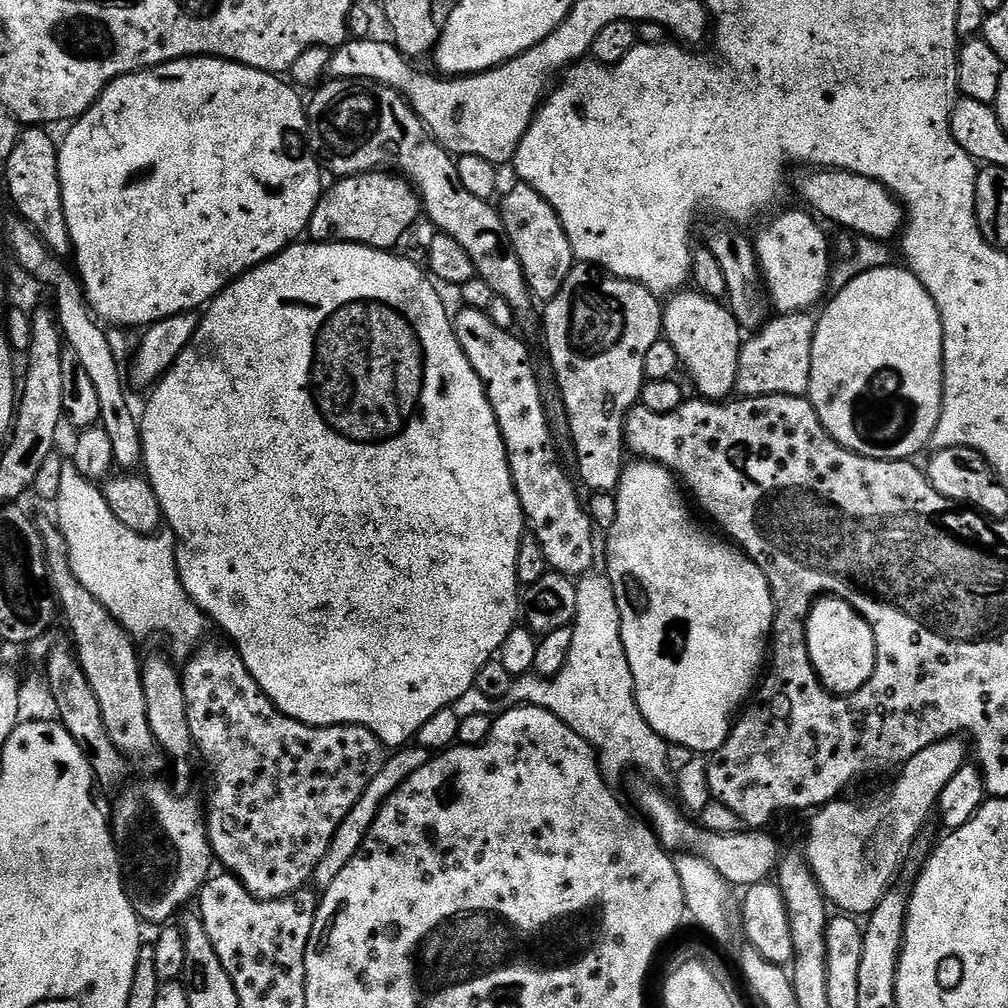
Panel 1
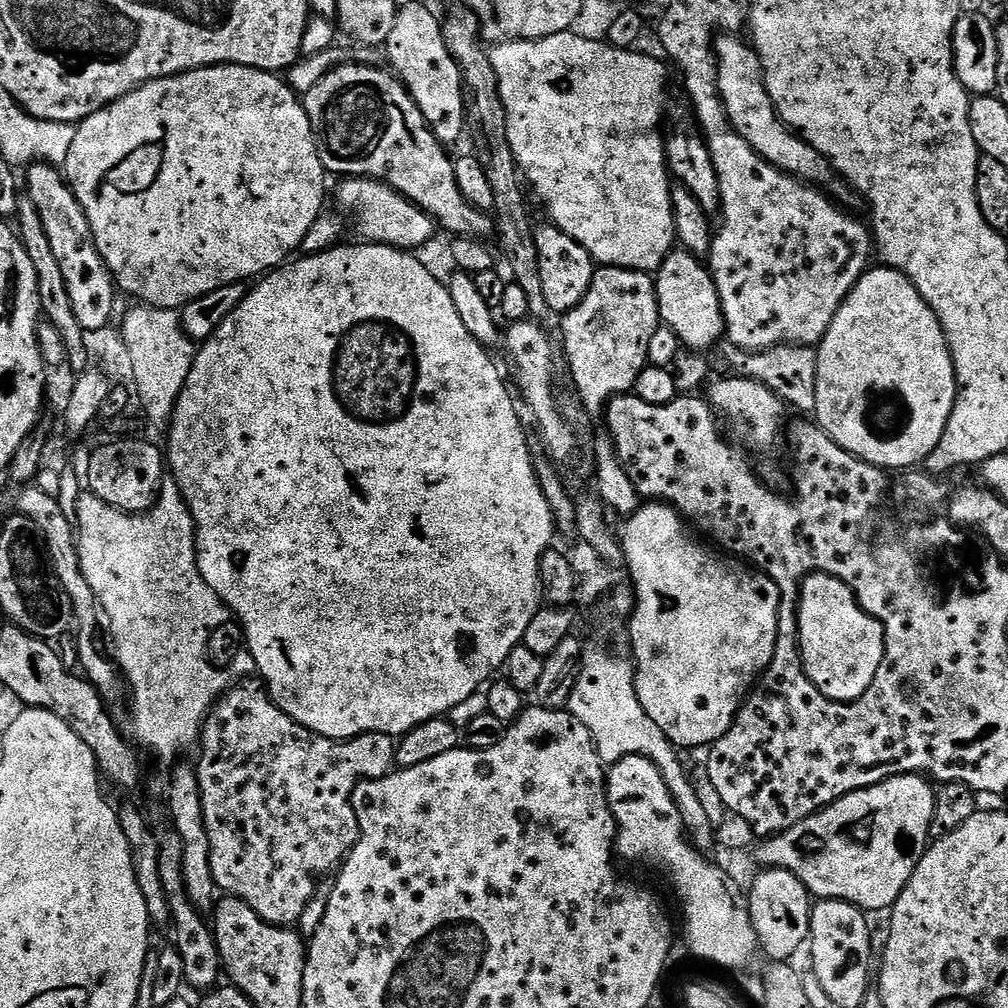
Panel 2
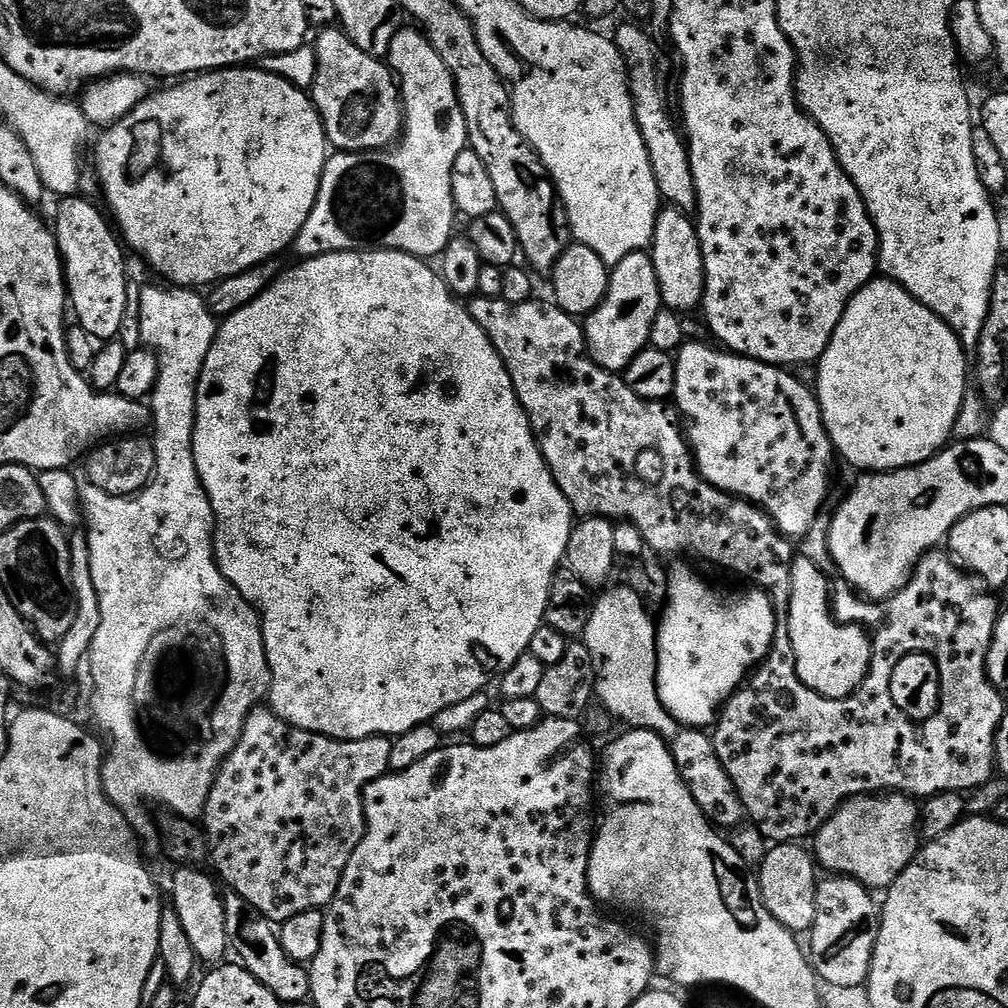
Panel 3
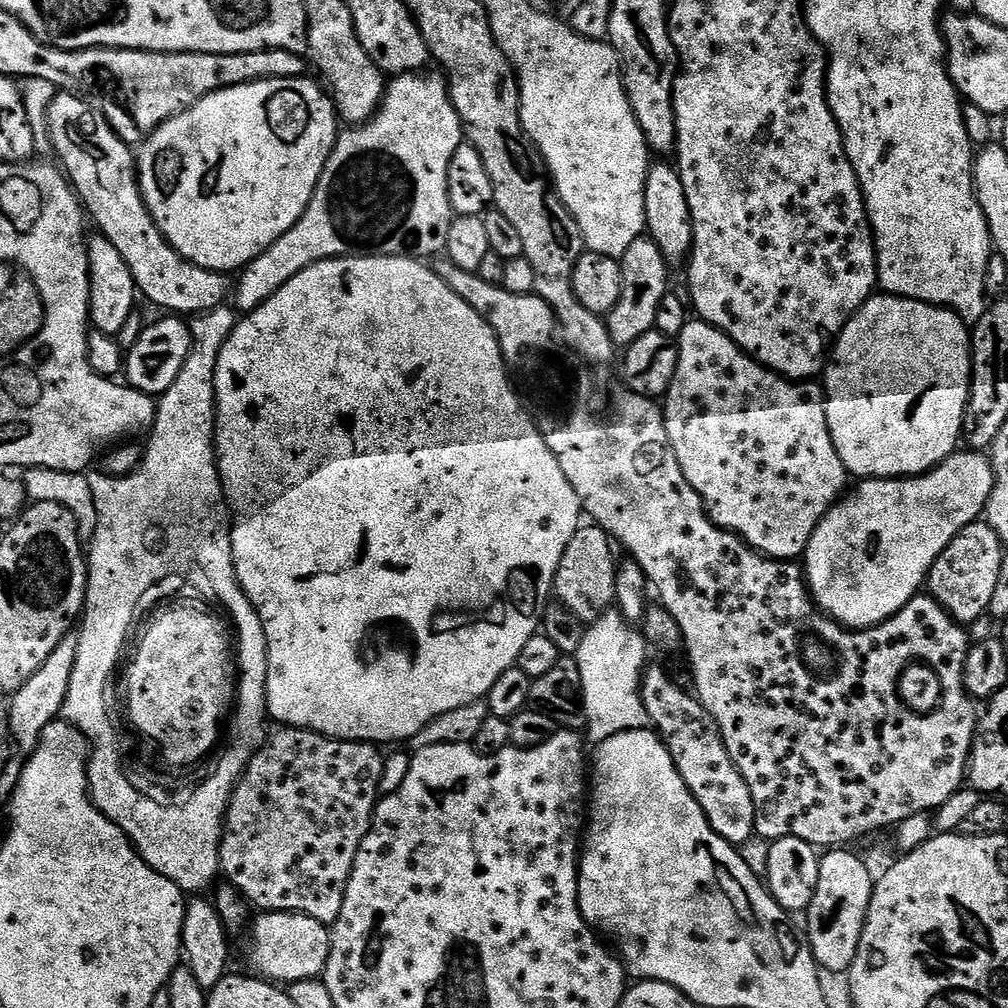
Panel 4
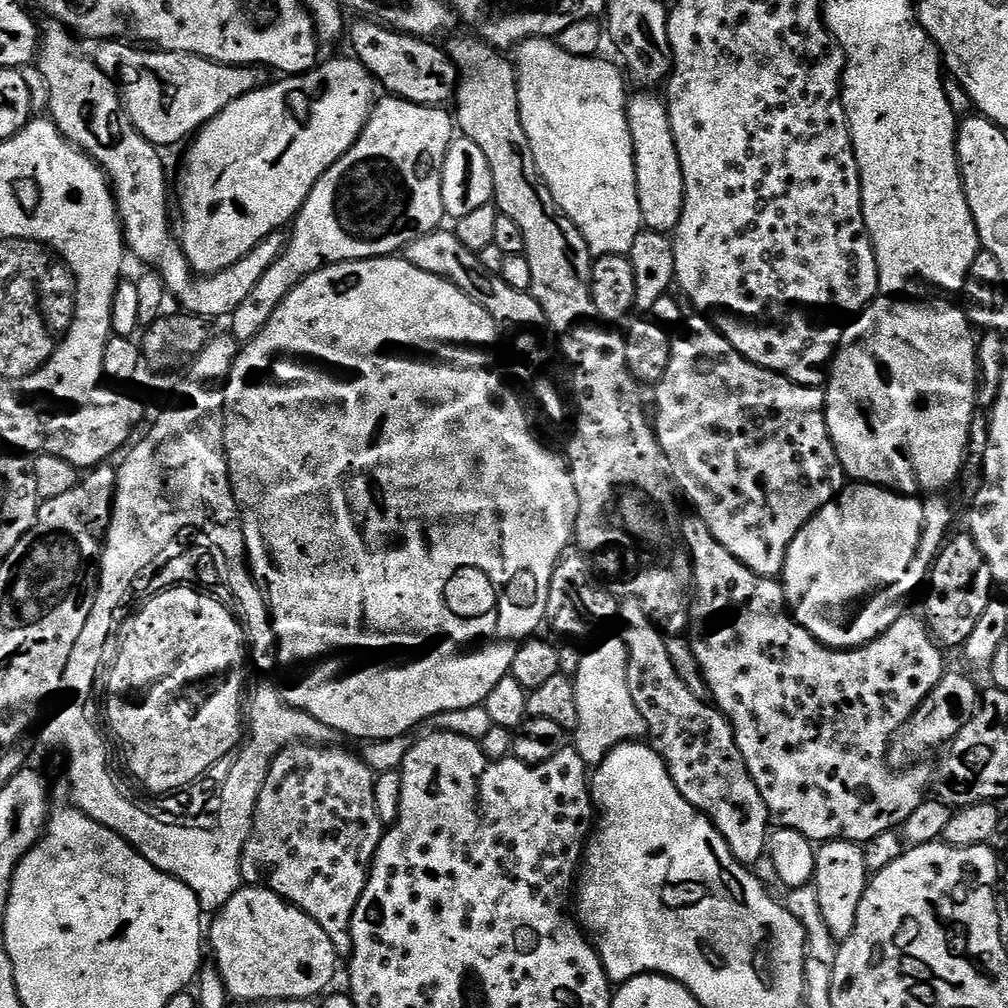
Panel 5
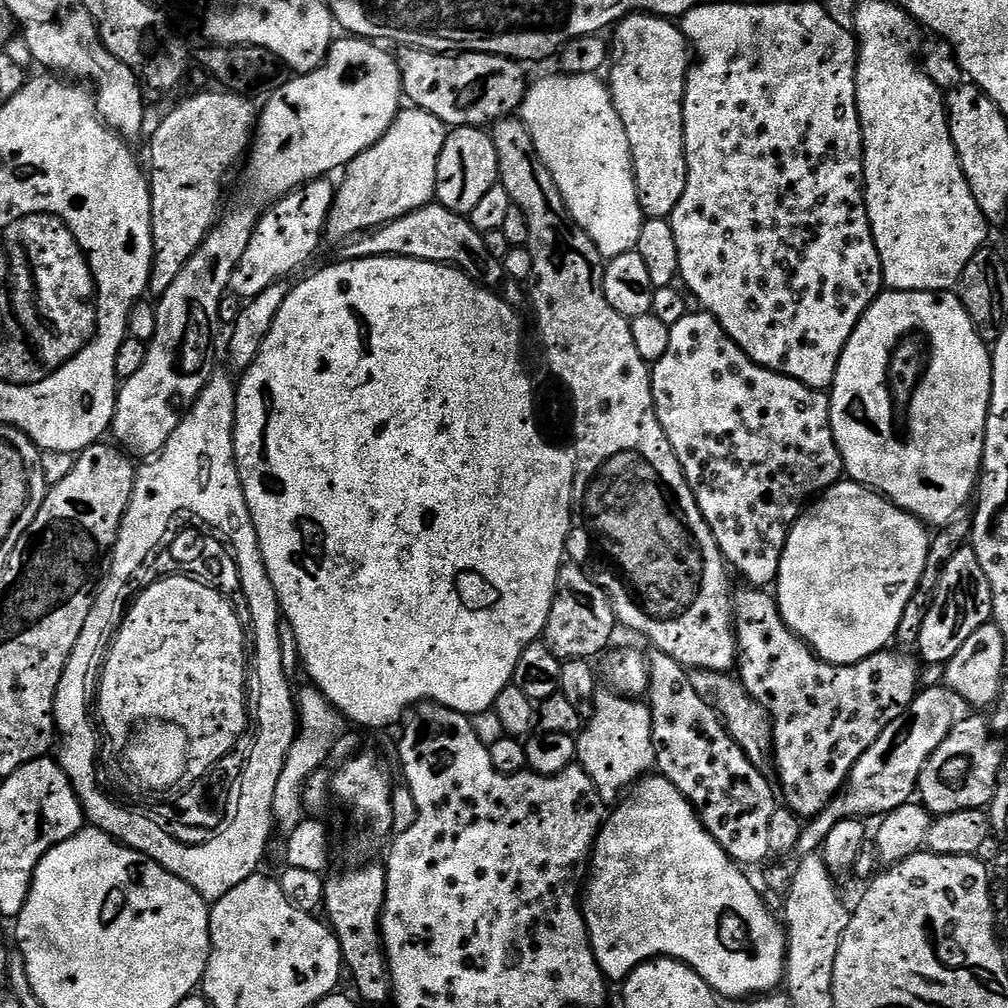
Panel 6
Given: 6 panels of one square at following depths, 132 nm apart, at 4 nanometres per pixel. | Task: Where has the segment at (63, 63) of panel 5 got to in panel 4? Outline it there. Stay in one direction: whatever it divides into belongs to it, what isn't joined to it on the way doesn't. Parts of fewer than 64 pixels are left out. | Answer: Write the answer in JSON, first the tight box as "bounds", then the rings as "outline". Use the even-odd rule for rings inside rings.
{"bounds":[48,91,230,314],"outline":[[[61,91],[54,98],[48,111],[48,138],[51,151],[56,151],[57,158],[55,159],[59,167],[76,191],[81,204],[84,205],[87,219],[91,223],[93,220],[96,223],[95,231],[106,237],[118,249],[118,254],[122,254],[126,266],[130,266],[130,274],[143,299],[145,296],[150,303],[165,308],[164,312],[168,314],[209,312],[221,307],[227,301],[224,300],[227,296],[229,299],[230,280],[225,273],[194,266],[168,245],[140,193],[140,181],[136,174],[136,156],[133,149],[108,125],[107,118],[97,111],[85,97],[74,92]]]}

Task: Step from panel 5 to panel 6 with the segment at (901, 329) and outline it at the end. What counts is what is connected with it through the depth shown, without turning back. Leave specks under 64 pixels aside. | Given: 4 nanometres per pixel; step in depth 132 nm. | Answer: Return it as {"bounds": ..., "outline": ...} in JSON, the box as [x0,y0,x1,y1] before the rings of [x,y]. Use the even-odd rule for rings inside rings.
{"bounds":[830,291,992,526],"outline":[[[881,291],[876,301],[861,316],[858,326],[850,334],[836,367],[836,377],[832,380],[830,399],[832,401],[832,433],[840,456],[844,459],[847,479],[855,480],[872,491],[887,496],[892,503],[906,510],[911,516],[923,520],[925,525],[939,526],[950,522],[958,510],[968,508],[978,487],[980,463],[984,457],[984,431],[988,421],[988,407],[992,397],[992,354],[989,345],[984,345],[985,337],[976,323],[966,314],[955,291],[946,292],[894,292]]]}

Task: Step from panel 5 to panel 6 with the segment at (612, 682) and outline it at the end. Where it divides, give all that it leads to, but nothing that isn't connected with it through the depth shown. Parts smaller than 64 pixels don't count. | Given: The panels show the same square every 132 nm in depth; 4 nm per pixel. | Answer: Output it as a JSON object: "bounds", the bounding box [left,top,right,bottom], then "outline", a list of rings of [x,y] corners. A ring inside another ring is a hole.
{"bounds":[576,690,656,802],"outline":[[[608,690],[595,697],[595,704],[592,717],[589,720],[587,717],[582,731],[576,736],[576,760],[592,779],[602,799],[612,802],[653,771],[656,751],[652,741],[652,716],[647,703],[617,696]]]}

